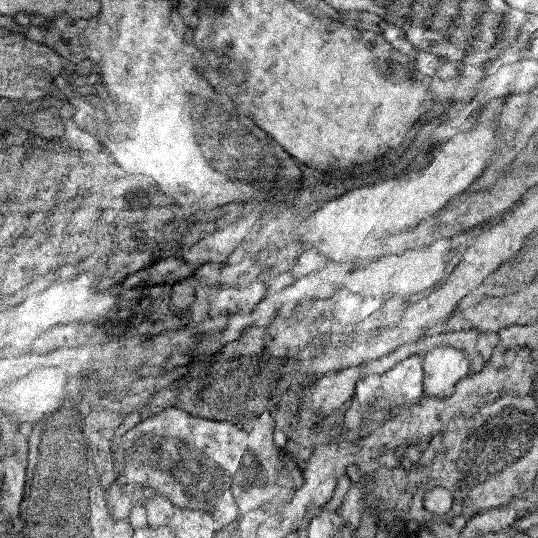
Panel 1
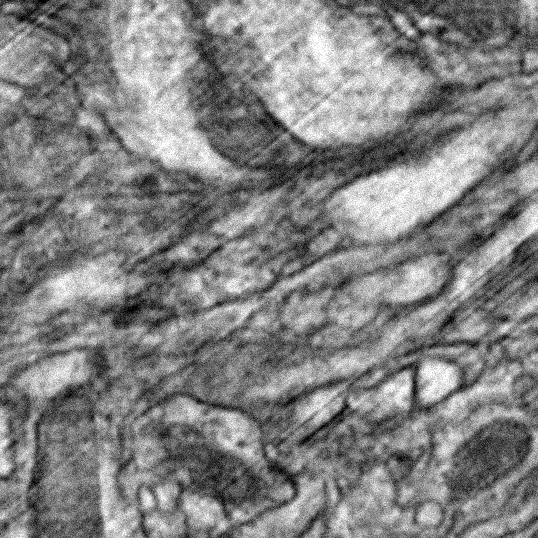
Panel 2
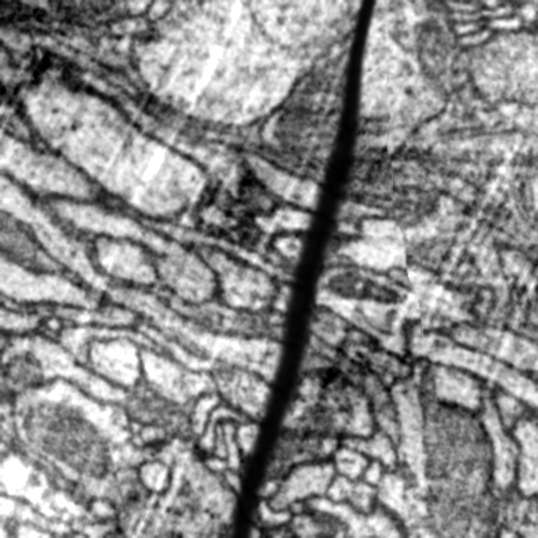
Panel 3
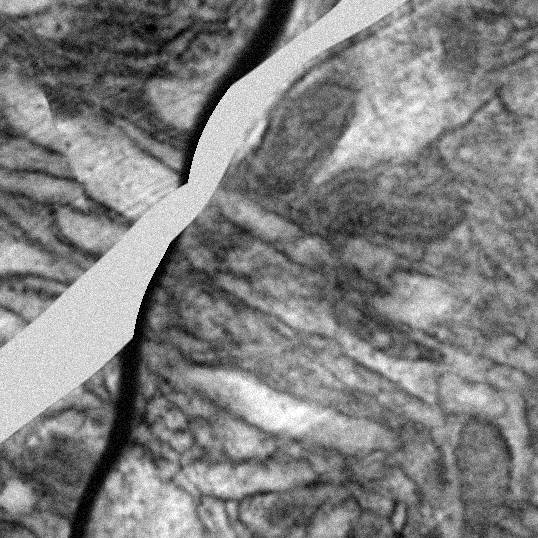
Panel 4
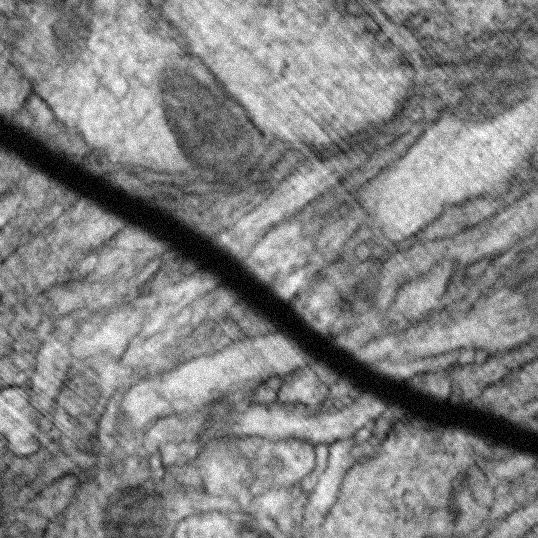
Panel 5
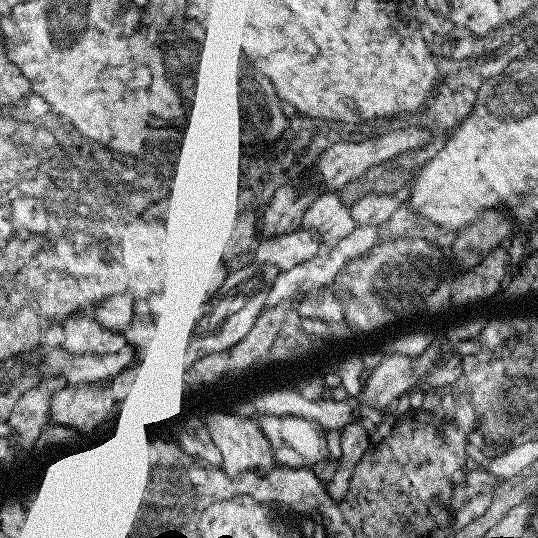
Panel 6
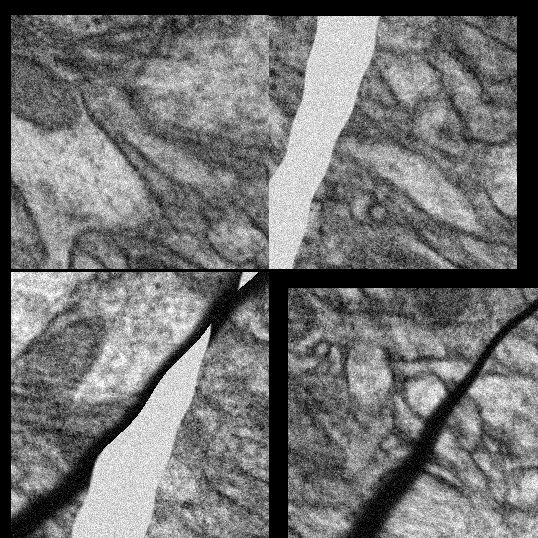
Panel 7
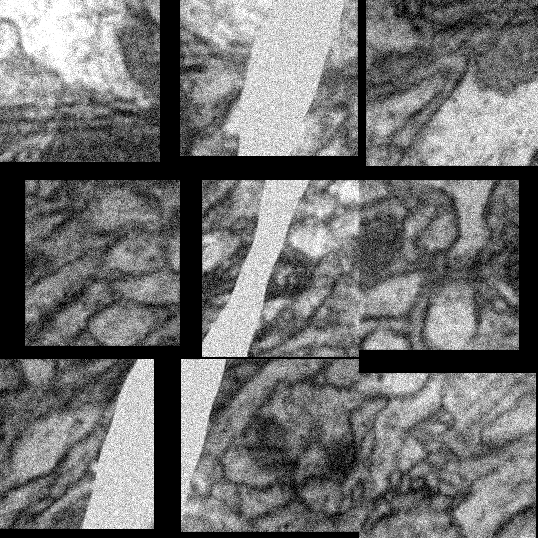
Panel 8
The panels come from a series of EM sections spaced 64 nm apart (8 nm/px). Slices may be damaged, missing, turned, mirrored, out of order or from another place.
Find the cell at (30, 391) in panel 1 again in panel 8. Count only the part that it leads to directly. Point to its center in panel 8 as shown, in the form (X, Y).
(121, 326)

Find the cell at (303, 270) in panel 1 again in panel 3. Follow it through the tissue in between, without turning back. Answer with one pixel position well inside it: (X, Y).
(209, 213)

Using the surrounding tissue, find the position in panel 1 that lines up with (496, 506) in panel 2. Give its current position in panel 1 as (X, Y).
(505, 493)

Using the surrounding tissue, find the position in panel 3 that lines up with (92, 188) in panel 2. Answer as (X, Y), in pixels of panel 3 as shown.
(419, 203)

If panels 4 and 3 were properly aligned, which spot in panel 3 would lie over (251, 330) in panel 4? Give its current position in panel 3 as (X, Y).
(283, 293)

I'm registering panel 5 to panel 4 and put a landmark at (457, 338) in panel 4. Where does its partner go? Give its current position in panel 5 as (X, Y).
(110, 280)

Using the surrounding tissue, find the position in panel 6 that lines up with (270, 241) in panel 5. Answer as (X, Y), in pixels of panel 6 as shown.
(308, 222)

